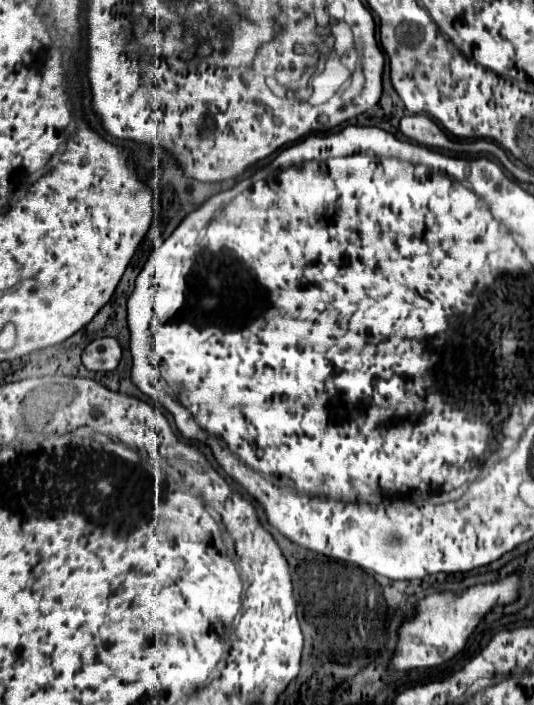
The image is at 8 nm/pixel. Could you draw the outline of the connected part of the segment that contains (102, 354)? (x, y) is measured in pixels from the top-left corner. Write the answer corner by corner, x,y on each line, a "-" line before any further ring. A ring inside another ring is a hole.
115,338
93,340
83,350
83,366
93,372
111,372
121,360
121,346

